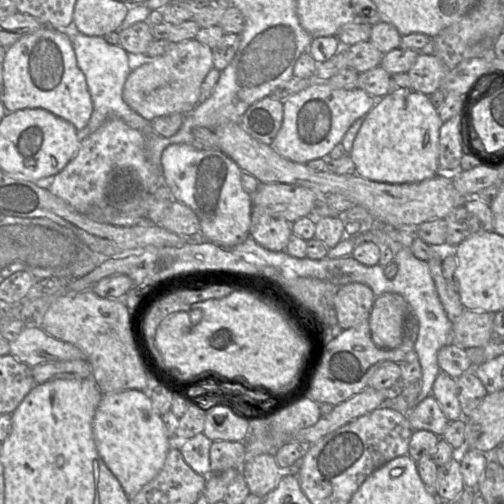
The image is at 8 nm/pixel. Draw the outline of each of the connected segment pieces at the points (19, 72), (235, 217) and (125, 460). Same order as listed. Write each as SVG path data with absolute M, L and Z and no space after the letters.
M50 27L28 34L6 48L1 98L7 112L45 109L85 132L93 103L84 73L77 64L69 32Z
M171 144L161 155L163 183L167 185L176 201L187 205L197 215L201 234L210 242L221 247L233 247L243 243L249 235L253 203L241 183L242 170L222 150L199 149L191 144Z
M140 390L103 393L96 409L93 437L97 451L129 499L151 481L165 463L171 438L161 416L153 409L148 393Z

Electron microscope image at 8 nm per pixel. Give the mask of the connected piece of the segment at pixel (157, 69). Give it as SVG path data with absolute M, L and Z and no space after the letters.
M196 39L171 44L165 54L130 72L123 87L123 100L148 121L174 113L187 114L197 106L201 85L213 67L212 49Z

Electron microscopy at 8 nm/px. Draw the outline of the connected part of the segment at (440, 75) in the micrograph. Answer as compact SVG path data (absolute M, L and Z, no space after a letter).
M419 54L407 73L412 89L429 96L439 89L448 71L449 68L434 54Z

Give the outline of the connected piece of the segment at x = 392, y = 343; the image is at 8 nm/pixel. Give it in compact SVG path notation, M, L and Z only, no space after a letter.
M387 292L375 298L369 316L373 342L380 348L394 349L404 337L410 307L400 294Z

